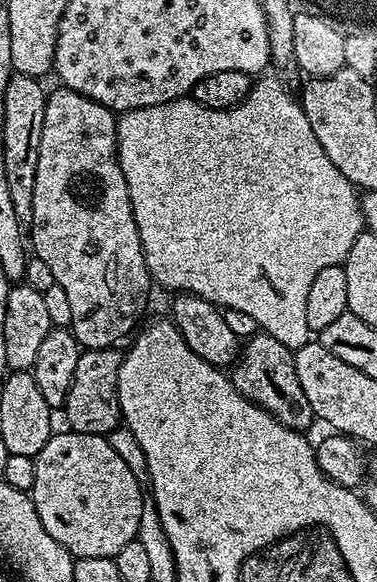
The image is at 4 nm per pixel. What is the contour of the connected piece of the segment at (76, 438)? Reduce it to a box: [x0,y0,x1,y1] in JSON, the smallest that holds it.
[30,430,146,558]

